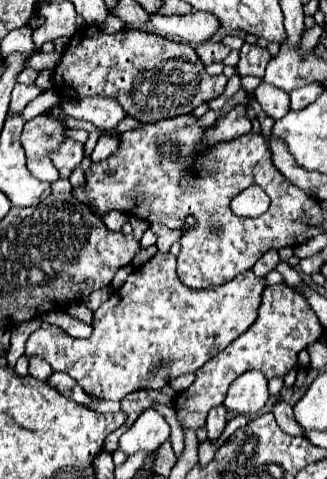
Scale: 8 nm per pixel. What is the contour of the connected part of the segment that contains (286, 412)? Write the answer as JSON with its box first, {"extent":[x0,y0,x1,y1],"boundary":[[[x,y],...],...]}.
{"extent":[272,402,304,436],"boundary":[[[288,402],[276,404],[276,408],[274,408],[272,412],[274,412],[274,416],[276,416],[278,426],[280,426],[284,432],[288,432],[290,436],[304,436],[304,430],[302,430],[302,426],[294,420],[294,410],[292,410],[292,406],[290,406]]]}

